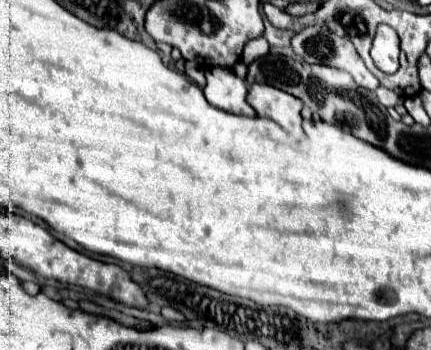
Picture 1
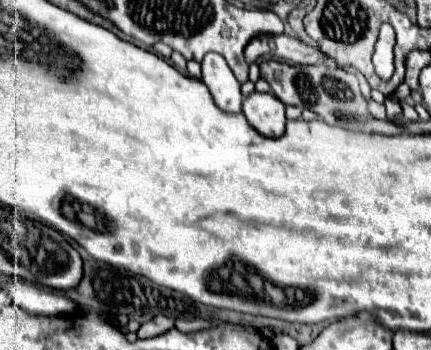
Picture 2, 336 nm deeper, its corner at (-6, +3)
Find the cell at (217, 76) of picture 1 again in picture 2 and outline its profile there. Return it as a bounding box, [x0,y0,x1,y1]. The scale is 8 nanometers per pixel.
[202,53,242,113]

